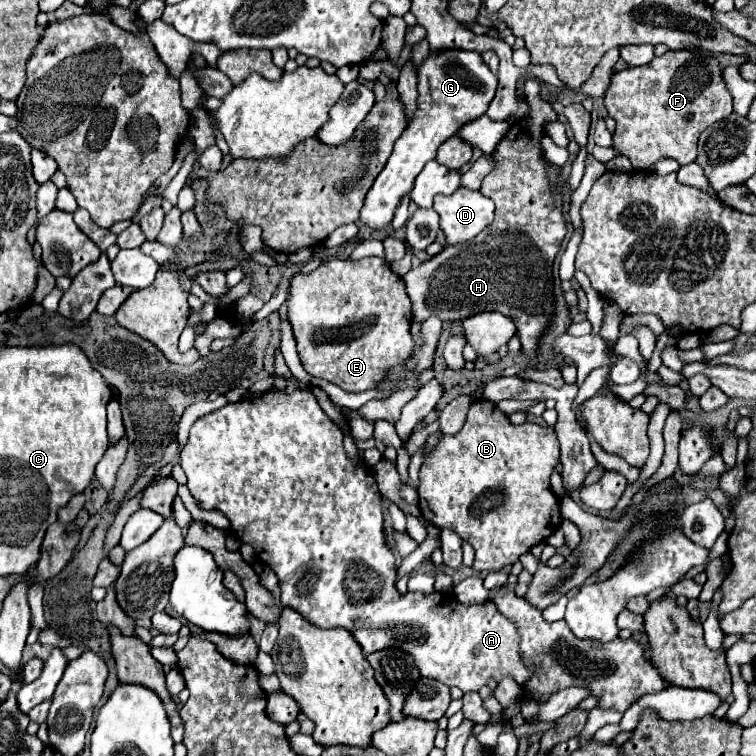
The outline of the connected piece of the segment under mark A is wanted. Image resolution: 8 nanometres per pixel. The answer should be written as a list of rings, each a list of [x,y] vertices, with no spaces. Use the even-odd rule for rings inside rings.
[[[298,387],[292,393],[286,391],[266,391],[262,395],[256,397],[244,397],[238,403],[228,403],[218,411],[212,411],[204,417],[200,417],[192,429],[190,429],[190,437],[186,447],[182,449],[180,455],[180,465],[188,477],[188,489],[192,491],[192,495],[200,501],[200,505],[204,509],[218,509],[222,511],[228,519],[230,525],[234,529],[234,535],[240,543],[250,543],[254,547],[256,557],[262,563],[268,563],[274,573],[280,579],[280,589],[282,589],[282,605],[288,605],[292,609],[296,609],[300,615],[304,615],[310,623],[314,623],[316,627],[322,629],[332,629],[332,627],[344,627],[348,631],[352,631],[354,639],[360,643],[360,647],[364,649],[364,653],[372,653],[378,649],[386,649],[386,647],[398,647],[402,651],[408,651],[414,659],[416,665],[420,669],[422,677],[428,679],[436,679],[448,687],[456,685],[460,687],[464,693],[466,691],[478,691],[480,687],[486,685],[486,681],[494,675],[498,681],[504,675],[512,675],[520,685],[524,685],[528,681],[528,669],[524,667],[524,663],[520,661],[520,653],[518,653],[518,633],[516,627],[512,625],[512,621],[508,621],[494,603],[488,605],[470,605],[464,607],[462,603],[456,601],[456,597],[450,595],[442,595],[442,593],[432,593],[432,595],[422,595],[422,593],[408,593],[408,595],[400,595],[394,579],[396,579],[396,565],[394,565],[394,555],[390,551],[390,547],[384,541],[384,533],[382,533],[382,495],[378,491],[376,479],[372,475],[372,471],[366,465],[356,465],[352,463],[342,447],[342,431],[340,427],[322,411],[316,395],[312,393],[312,389],[308,387]]]

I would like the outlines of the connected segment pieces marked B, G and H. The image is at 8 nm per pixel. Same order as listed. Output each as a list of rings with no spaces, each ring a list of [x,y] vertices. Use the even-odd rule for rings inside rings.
[[[478,399],[468,411],[464,427],[456,435],[444,435],[430,457],[424,461],[420,469],[418,507],[426,521],[440,529],[452,529],[474,547],[474,569],[498,571],[506,565],[514,565],[522,553],[544,541],[560,525],[560,503],[550,491],[550,475],[558,465],[558,457],[558,441],[550,427],[528,421],[514,427],[508,417],[494,407],[494,403]]]
[[[450,49],[450,51],[438,51],[428,53],[424,63],[418,67],[418,103],[414,117],[410,119],[404,133],[394,143],[394,151],[376,177],[374,185],[370,187],[364,207],[360,211],[360,221],[370,229],[384,229],[392,223],[392,217],[396,209],[400,207],[400,201],[410,195],[414,187],[416,175],[422,171],[424,163],[432,161],[436,157],[438,147],[456,135],[464,123],[470,119],[478,119],[486,113],[494,91],[496,91],[498,79],[496,75],[484,65],[480,53],[476,51],[464,51],[464,49]]]
[[[536,79],[526,81],[524,93],[530,105],[530,113],[528,117],[512,123],[508,135],[500,141],[500,145],[494,151],[496,167],[482,181],[482,187],[480,187],[480,193],[490,197],[496,203],[494,221],[474,239],[458,243],[458,245],[446,245],[438,255],[424,261],[416,269],[410,269],[406,273],[406,293],[412,301],[414,321],[426,321],[430,315],[436,315],[444,323],[454,323],[454,321],[464,321],[480,311],[498,311],[510,317],[518,329],[522,351],[530,359],[534,359],[538,345],[542,343],[548,331],[548,325],[554,317],[554,311],[556,311],[552,263],[566,235],[566,223],[562,217],[560,191],[558,187],[552,187],[546,177],[546,159],[544,159],[540,143],[542,131],[534,127],[534,125],[544,125],[546,121],[556,121],[556,111],[550,101],[542,99],[540,83]]]

